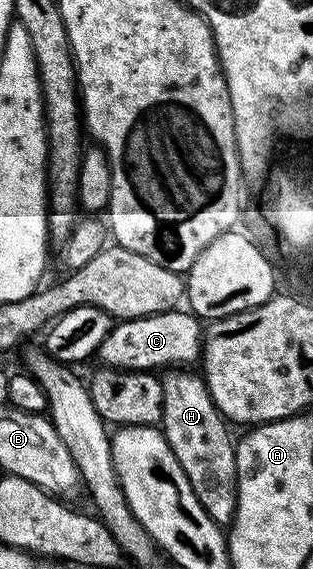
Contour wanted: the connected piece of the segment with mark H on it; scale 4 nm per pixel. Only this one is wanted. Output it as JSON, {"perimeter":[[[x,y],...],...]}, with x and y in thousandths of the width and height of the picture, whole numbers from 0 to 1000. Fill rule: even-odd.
{"perimeter":[[[540,649],[511,661],[514,682],[521,684],[521,726],[514,728],[511,752],[527,761],[527,773],[546,782],[546,789],[559,796],[559,803],[572,810],[572,817],[585,817],[585,831],[597,831],[597,845],[610,845],[610,859],[623,859],[623,873],[636,880],[636,888],[649,888],[649,895],[668,907],[700,923],[728,923],[744,917],[744,905],[757,900],[757,794],[751,791],[748,773],[732,773],[735,752],[725,749],[725,738],[709,729],[706,721],[687,712],[687,705],[668,694],[668,685],[655,675],[652,664],[639,657],[613,659],[604,649]]]}

